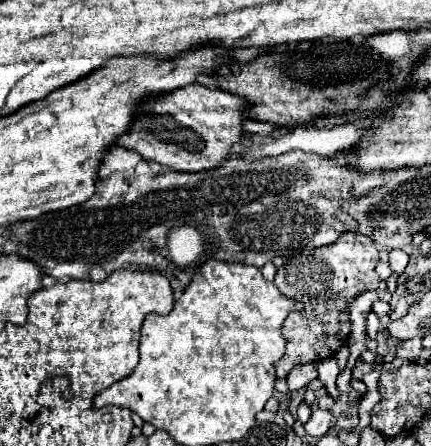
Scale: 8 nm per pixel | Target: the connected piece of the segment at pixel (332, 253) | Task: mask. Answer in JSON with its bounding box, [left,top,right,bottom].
[274,232,380,378]

